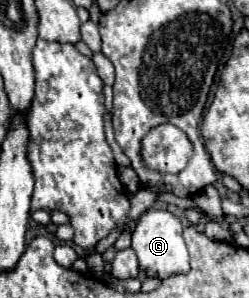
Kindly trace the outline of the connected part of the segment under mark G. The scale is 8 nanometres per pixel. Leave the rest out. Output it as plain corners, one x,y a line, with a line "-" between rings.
149,209
145,211
133,229
133,251
139,257
141,271
145,271
149,277
165,279
173,273
187,273
189,271
189,253
183,241
183,225
179,217
175,217
171,211
165,209

